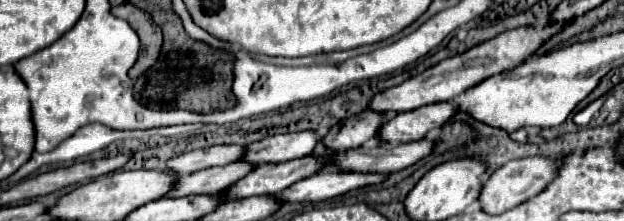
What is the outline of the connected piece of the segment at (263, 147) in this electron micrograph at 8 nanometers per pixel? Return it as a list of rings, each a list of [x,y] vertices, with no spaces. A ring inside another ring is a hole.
[[[313,131],[265,137],[257,143],[247,145],[247,155],[243,155],[241,161],[247,161],[251,165],[267,165],[301,159],[317,147],[317,141],[319,137]]]

